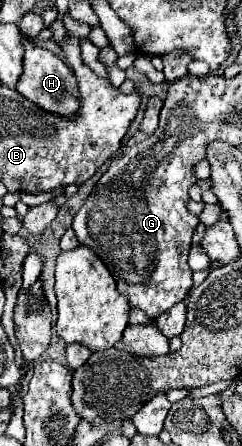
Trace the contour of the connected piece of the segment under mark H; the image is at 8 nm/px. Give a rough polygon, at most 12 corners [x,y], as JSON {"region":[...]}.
{"region":[[23,39],[17,91],[65,117],[79,107],[73,69]]}

